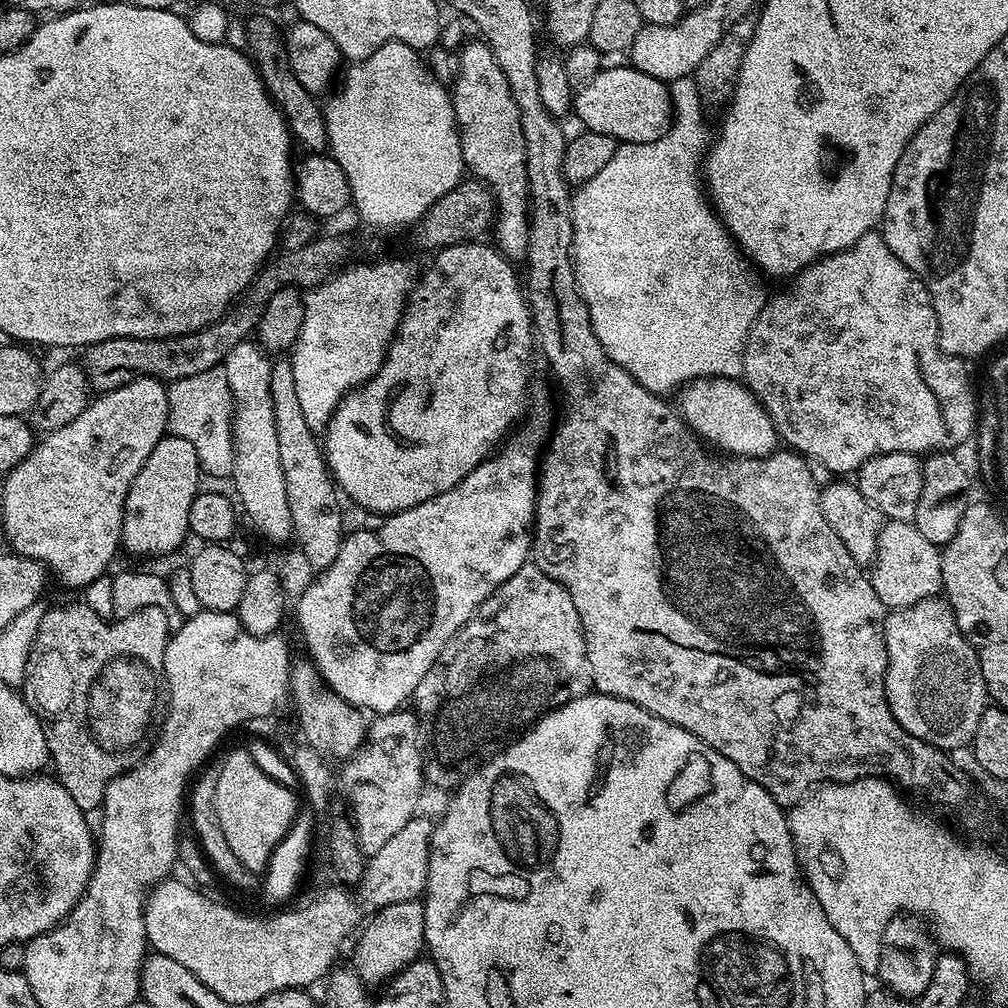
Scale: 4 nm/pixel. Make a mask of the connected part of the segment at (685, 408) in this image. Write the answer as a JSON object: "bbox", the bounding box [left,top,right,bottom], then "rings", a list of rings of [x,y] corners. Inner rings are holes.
{"bbox":[678,376,778,456],"rings":[[[701,376],[679,389],[678,411],[692,431],[713,449],[734,456],[768,456],[777,451],[778,437],[770,414],[747,384],[726,376]]]}

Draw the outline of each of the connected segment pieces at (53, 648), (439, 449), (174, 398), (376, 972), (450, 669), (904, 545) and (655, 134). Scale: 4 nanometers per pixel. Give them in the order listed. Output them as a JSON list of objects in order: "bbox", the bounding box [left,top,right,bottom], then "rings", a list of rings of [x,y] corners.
[{"bbox":[22,604,170,794],"rings":[[[64,604],[61,608],[51,608],[49,607],[45,611],[42,622],[38,626],[38,634],[34,638],[34,646],[28,651],[28,662],[24,665],[24,683],[22,685],[22,695],[24,700],[28,703],[29,707],[39,716],[40,723],[44,726],[45,738],[48,740],[48,754],[50,757],[50,764],[53,768],[56,767],[56,772],[54,771],[55,777],[60,780],[61,783],[67,784],[73,791],[79,792],[90,792],[93,789],[96,793],[100,794],[104,791],[104,785],[109,784],[109,782],[116,777],[116,764],[112,764],[112,760],[108,760],[108,756],[104,756],[104,752],[96,752],[96,748],[92,748],[92,744],[88,744],[88,736],[84,736],[84,708],[88,704],[90,706],[90,711],[94,712],[94,728],[98,732],[98,736],[102,738],[104,744],[108,746],[116,746],[116,744],[124,744],[128,740],[132,740],[140,726],[142,726],[142,720],[146,716],[146,710],[150,706],[150,698],[152,698],[152,692],[150,692],[150,680],[146,676],[146,672],[138,666],[132,666],[132,664],[116,664],[112,666],[106,676],[102,678],[102,682],[98,684],[98,688],[94,690],[94,698],[88,698],[90,690],[88,689],[88,680],[92,680],[92,672],[96,672],[96,668],[100,668],[100,664],[104,664],[104,660],[108,660],[108,656],[116,656],[116,652],[144,652],[144,656],[148,656],[148,652],[156,652],[156,656],[164,656],[160,652],[160,644],[168,644],[168,637],[170,635],[170,627],[168,628],[168,616],[169,613],[163,608],[146,608],[142,609],[140,612],[136,612],[130,617],[124,619],[108,619],[103,620],[98,613],[92,608],[87,608],[84,604]]]},{"bbox":[322,243,534,514],"rings":[[[484,243],[455,244],[449,248],[439,249],[435,253],[436,261],[425,270],[421,280],[419,277],[415,281],[412,291],[408,294],[408,303],[404,305],[404,313],[400,319],[396,337],[392,339],[392,345],[388,347],[388,353],[378,374],[374,374],[374,378],[370,378],[365,384],[352,389],[342,397],[330,418],[328,427],[322,433],[322,447],[324,458],[328,461],[328,471],[332,473],[337,489],[347,499],[349,496],[357,504],[355,506],[357,509],[381,514],[410,510],[426,502],[431,496],[437,496],[458,486],[458,482],[462,482],[462,478],[466,478],[470,470],[477,468],[481,462],[497,451],[501,441],[513,431],[512,423],[523,414],[524,407],[528,404],[528,379],[532,376],[534,329],[532,314],[526,299],[526,288],[522,283],[521,273],[520,276],[516,273],[517,265],[509,260],[499,248],[491,243],[488,243],[489,245]]]},{"bbox":[167,367,232,477],"rings":[[[223,367],[202,370],[194,378],[182,378],[168,388],[167,431],[186,438],[198,450],[198,462],[205,473],[231,477],[232,474],[232,391],[226,382]]]},{"bbox":[350,899,426,986],"rings":[[[414,899],[410,902],[394,902],[379,909],[369,920],[372,921],[359,929],[360,941],[356,944],[356,953],[353,954],[350,964],[360,975],[365,986],[384,986],[397,972],[407,964],[415,962],[425,951],[426,914],[423,903]]]},{"bbox":[414,562,592,790],"rings":[[[531,562],[524,564],[498,591],[492,593],[485,604],[480,605],[480,611],[463,628],[459,628],[452,635],[450,642],[446,642],[442,654],[438,654],[434,666],[430,666],[430,670],[426,670],[422,682],[418,682],[414,697],[414,711],[422,733],[425,781],[431,787],[433,784],[436,788],[449,788],[449,790],[459,788],[480,767],[483,761],[495,756],[497,752],[527,732],[544,713],[552,711],[553,708],[560,708],[574,698],[589,695],[592,691],[590,662],[586,658],[584,631],[582,630],[582,622],[578,618],[578,610],[574,610],[574,598],[570,598],[568,591],[558,582],[554,582],[554,578],[542,574],[542,570],[538,570],[535,564]]]},{"bbox":[870,520,942,609],"rings":[[[888,520],[878,534],[876,559],[870,565],[870,579],[874,594],[883,602],[885,609],[909,608],[923,600],[941,595],[942,582],[941,549],[930,538],[925,538],[915,523],[907,520]]]},{"bbox":[574,67,674,144],"rings":[[[601,67],[599,74],[590,78],[586,86],[579,89],[574,96],[574,116],[584,123],[583,127],[590,132],[601,132],[612,136],[618,142],[626,144],[645,144],[662,138],[672,126],[674,109],[672,107],[672,93],[669,85],[658,78],[650,78],[650,74],[642,74],[637,68]]]}]

